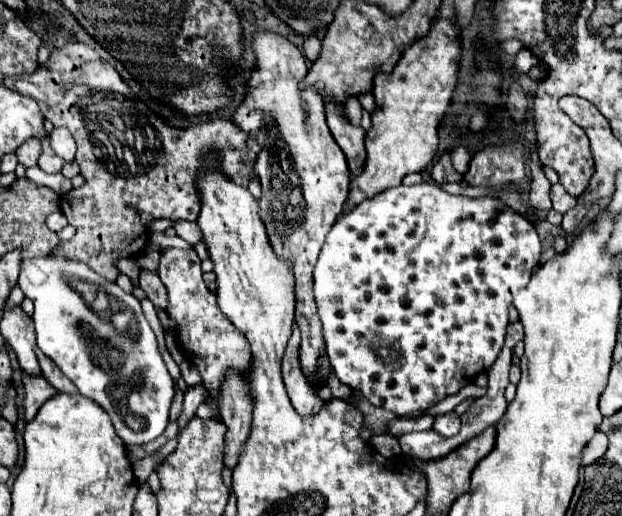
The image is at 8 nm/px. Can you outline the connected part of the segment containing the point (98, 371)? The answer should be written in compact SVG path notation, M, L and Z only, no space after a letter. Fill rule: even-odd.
M46 256L46 258L32 258L22 262L18 286L22 288L24 296L34 302L34 326L36 326L36 336L38 336L38 348L76 384L82 396L98 402L104 412L110 416L118 438L126 446L140 446L146 444L154 438L158 438L166 426L168 426L168 412L176 396L174 380L168 374L168 368L162 360L162 354L158 350L156 336L148 324L148 320L142 314L140 302L132 296L126 294L118 284L106 282L102 276L92 272L86 264L60 258L60 256ZM78 282L88 282L96 284L102 288L110 300L108 312L94 312L84 296L76 290Z

